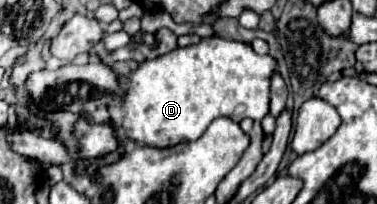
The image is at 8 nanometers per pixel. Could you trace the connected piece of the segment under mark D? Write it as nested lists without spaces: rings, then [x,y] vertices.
[[[221,36],[203,38],[199,44],[177,48],[169,54],[145,60],[129,76],[129,88],[121,100],[121,110],[125,116],[119,128],[123,130],[125,140],[151,148],[171,148],[179,142],[197,140],[219,116],[227,116],[233,122],[241,122],[243,118],[261,120],[269,112],[269,84],[275,68],[277,64],[269,54],[259,56],[247,42],[227,40]]]

